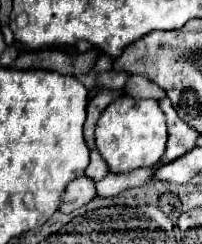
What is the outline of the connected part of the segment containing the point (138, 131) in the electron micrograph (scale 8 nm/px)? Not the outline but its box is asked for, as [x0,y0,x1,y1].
[95,96,167,172]

